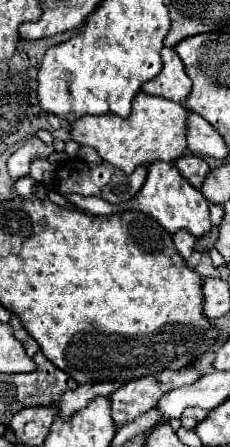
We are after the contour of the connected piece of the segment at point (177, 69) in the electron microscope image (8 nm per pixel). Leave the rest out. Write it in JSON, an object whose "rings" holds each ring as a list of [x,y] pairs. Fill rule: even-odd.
{"rings":[[[164,47],[160,51],[160,55],[162,55],[164,67],[158,77],[154,77],[142,85],[142,91],[148,95],[158,95],[164,99],[184,103],[192,91],[192,81],[184,71],[184,63],[180,61],[178,53],[170,47]]]}

